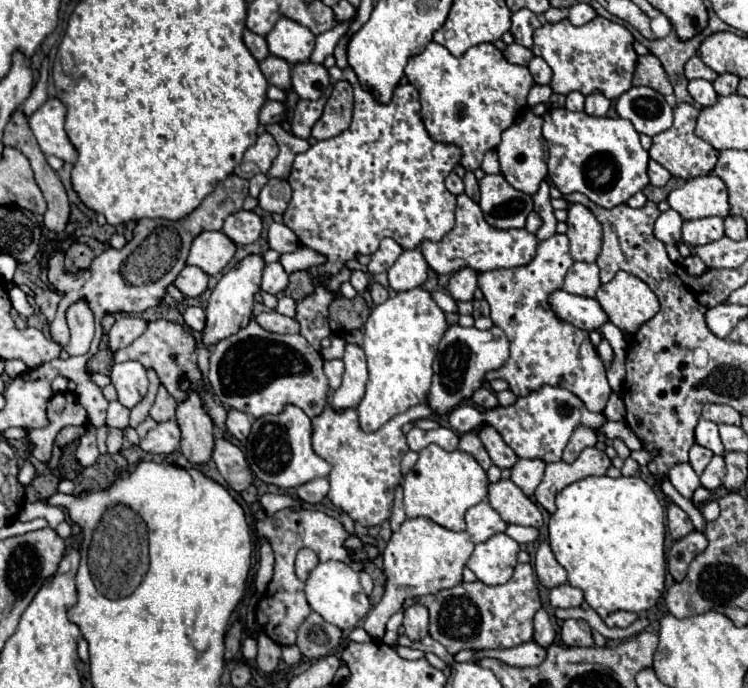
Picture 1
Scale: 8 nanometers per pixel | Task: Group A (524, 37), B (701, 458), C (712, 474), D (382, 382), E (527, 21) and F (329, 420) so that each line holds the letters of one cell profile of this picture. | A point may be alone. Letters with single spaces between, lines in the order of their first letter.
A E
B
C
D
F

